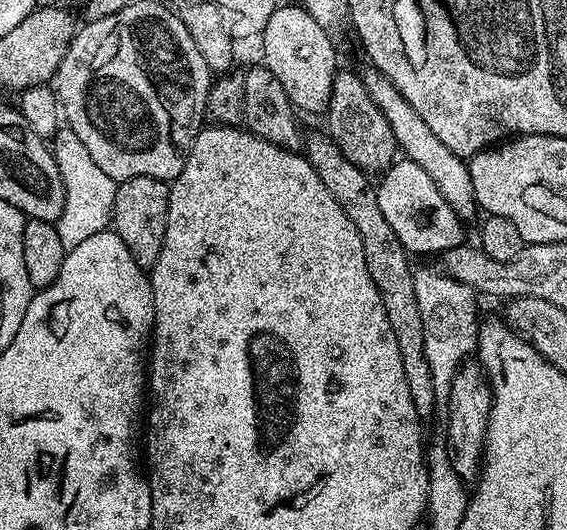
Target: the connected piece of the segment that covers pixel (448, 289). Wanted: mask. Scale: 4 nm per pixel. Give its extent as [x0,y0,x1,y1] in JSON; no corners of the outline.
[413,268,481,399]

